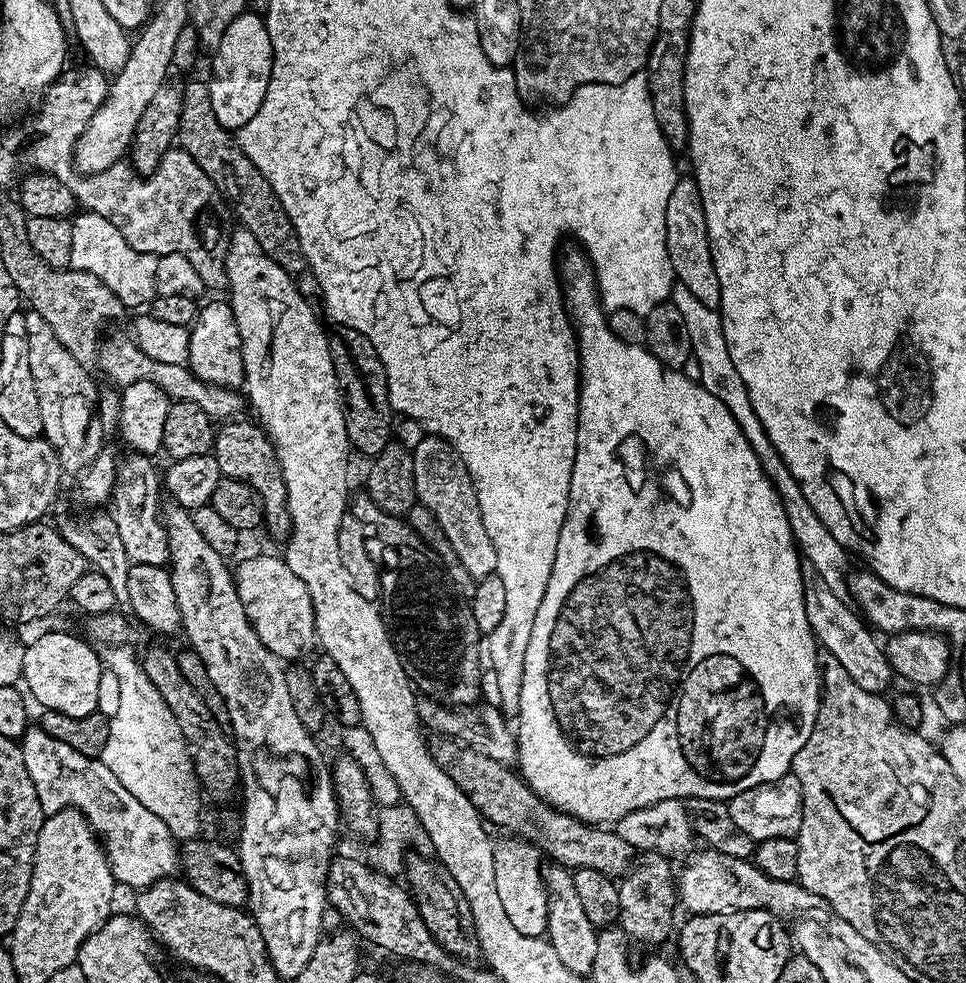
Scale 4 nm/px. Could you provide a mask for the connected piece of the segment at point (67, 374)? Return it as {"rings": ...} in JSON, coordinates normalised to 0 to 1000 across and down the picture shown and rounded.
{"rings":[[[29,315],[25,317],[25,327],[31,380],[37,387],[39,417],[43,421],[45,447],[56,454],[62,475],[67,481],[82,482],[92,476],[106,459],[106,436],[101,430],[101,394],[94,387],[96,384],[93,378],[82,371],[72,357],[60,348],[59,341],[43,320]]]}

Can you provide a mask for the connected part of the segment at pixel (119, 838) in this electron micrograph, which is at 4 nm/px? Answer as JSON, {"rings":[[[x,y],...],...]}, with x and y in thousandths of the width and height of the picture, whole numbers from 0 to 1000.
{"rings":[[[31,739],[26,743],[20,759],[27,775],[27,784],[35,796],[35,804],[39,804],[43,824],[48,828],[63,826],[65,822],[77,822],[86,826],[91,837],[95,839],[96,846],[107,851],[106,862],[112,868],[112,878],[116,881],[121,900],[134,899],[140,905],[148,905],[164,895],[183,890],[184,859],[178,845],[172,840],[172,836],[168,836],[168,832],[164,832],[164,828],[151,824],[151,820],[147,820],[147,816],[143,816],[143,812],[139,812],[139,808],[135,808],[135,804],[130,804],[130,800],[126,800],[126,796],[122,796],[118,787],[114,787],[107,773],[81,767],[77,759],[68,759],[68,755],[56,751],[40,739]]]}

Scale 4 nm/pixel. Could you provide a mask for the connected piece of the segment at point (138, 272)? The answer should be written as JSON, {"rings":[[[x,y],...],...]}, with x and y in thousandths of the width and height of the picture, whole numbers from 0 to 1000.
{"rings":[[[87,214],[76,221],[72,271],[101,281],[131,314],[157,307],[161,298],[164,264],[165,261],[155,256],[142,256],[134,251],[125,235],[106,219]]]}

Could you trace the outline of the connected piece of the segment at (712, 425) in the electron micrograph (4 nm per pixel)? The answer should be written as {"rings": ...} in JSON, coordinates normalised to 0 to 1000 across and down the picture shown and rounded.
{"rings":[[[581,255],[578,260],[578,280],[584,298],[584,316],[588,318],[596,339],[598,361],[600,364],[600,412],[598,413],[598,437],[596,438],[596,465],[594,466],[594,478],[590,490],[590,503],[588,508],[588,522],[582,531],[582,539],[578,547],[578,560],[573,564],[573,576],[569,580],[569,592],[565,592],[565,604],[561,604],[561,616],[557,616],[557,626],[553,628],[553,641],[549,641],[549,657],[545,657],[545,678],[540,682],[540,710],[538,711],[538,727],[532,737],[534,750],[534,769],[538,773],[537,788],[543,798],[566,818],[572,822],[594,830],[597,834],[604,834],[614,840],[629,840],[639,834],[643,834],[648,828],[656,824],[665,824],[674,818],[680,818],[686,814],[722,814],[723,812],[735,812],[736,814],[756,815],[768,804],[776,804],[786,798],[796,798],[805,791],[817,788],[820,784],[822,767],[830,763],[834,751],[845,738],[845,727],[849,721],[849,677],[845,674],[847,652],[841,645],[841,638],[834,629],[834,612],[832,611],[832,593],[830,592],[830,567],[825,558],[824,549],[820,546],[818,531],[814,527],[814,519],[810,517],[810,511],[801,498],[801,494],[793,486],[789,478],[789,470],[785,470],[785,462],[776,458],[776,450],[772,450],[772,442],[760,429],[760,421],[726,393],[724,386],[716,387],[707,377],[699,374],[690,374],[670,353],[660,350],[644,348],[631,336],[626,314],[621,307],[621,294],[617,292],[617,277],[613,274],[613,266],[604,255]]]}

